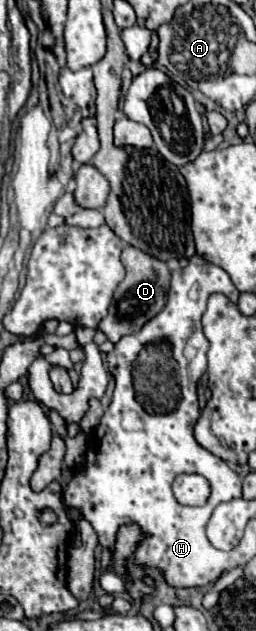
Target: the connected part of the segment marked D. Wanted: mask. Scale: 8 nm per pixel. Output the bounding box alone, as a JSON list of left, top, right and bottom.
[98,246,170,344]

